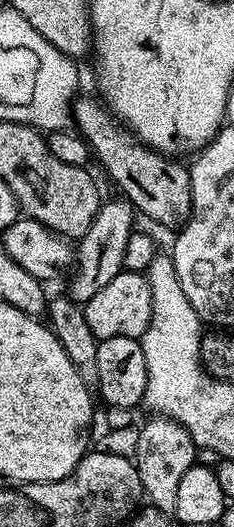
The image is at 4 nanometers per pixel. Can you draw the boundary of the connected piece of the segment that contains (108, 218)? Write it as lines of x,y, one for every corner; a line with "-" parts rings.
104,201
89,232
85,232
83,237
78,239
69,290
69,297
77,303
85,303
93,296
97,296
97,292
101,292
101,288
105,288
105,284
109,284
109,280
113,280
113,276
117,276
123,270
125,244
129,244
129,236
136,225
137,214
130,202
118,201

